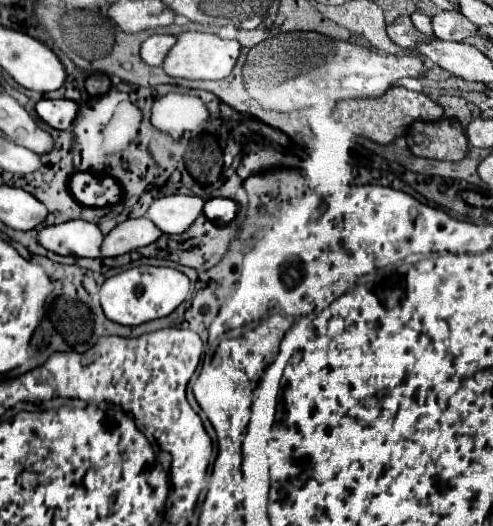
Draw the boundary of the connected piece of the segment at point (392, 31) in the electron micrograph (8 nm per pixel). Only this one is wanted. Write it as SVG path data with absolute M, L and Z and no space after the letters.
M401 16L386 28L387 34L394 43L413 50L420 42L429 42L429 37L415 29L409 16Z

